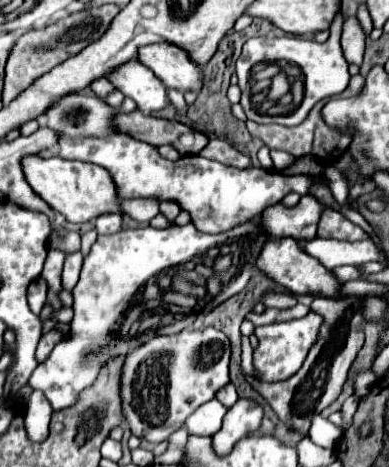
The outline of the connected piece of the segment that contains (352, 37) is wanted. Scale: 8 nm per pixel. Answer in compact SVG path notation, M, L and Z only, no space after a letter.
M348 18L342 28L342 52L348 64L362 64L364 54L364 32L358 24L358 18Z

